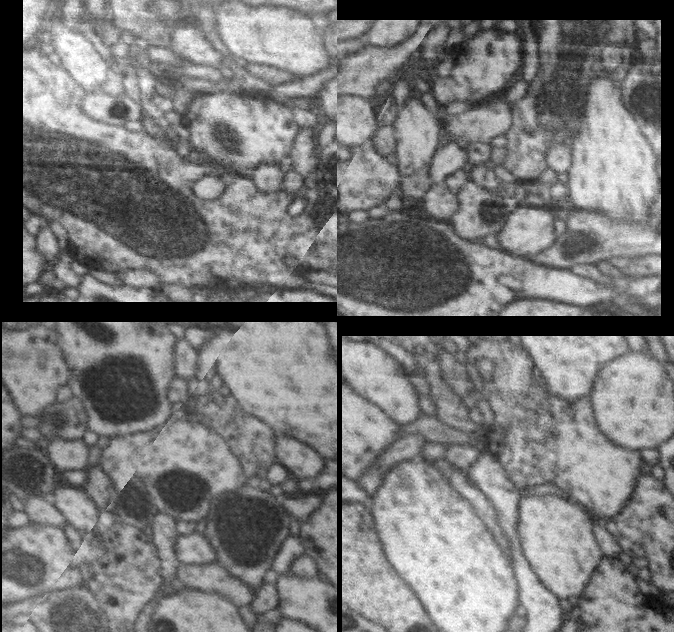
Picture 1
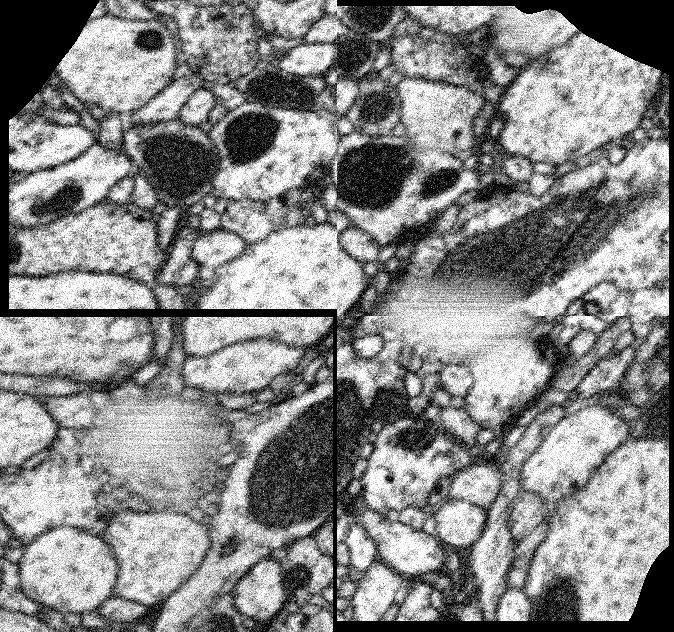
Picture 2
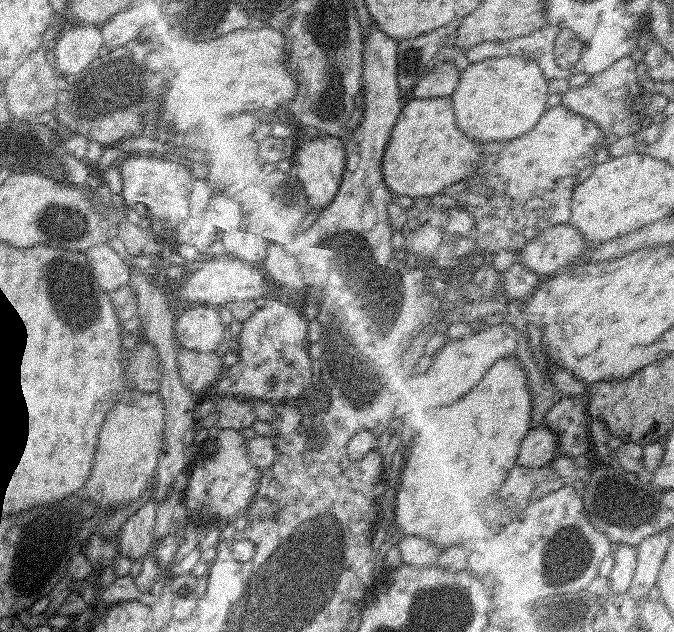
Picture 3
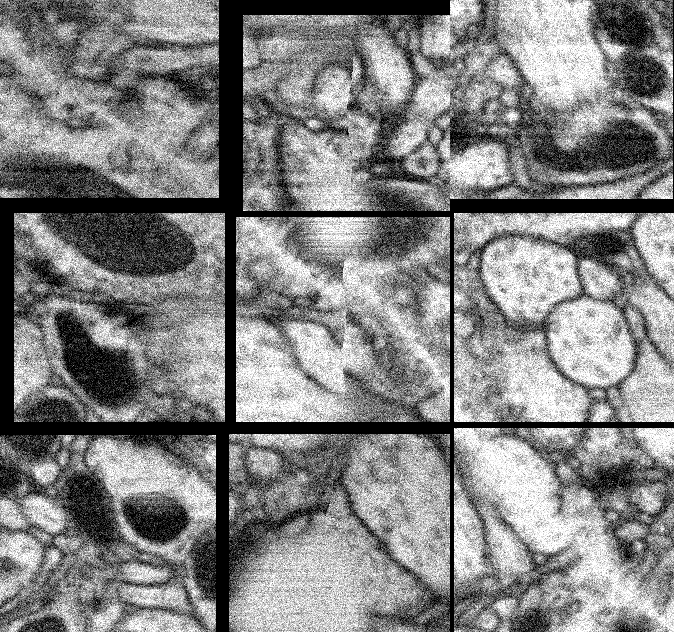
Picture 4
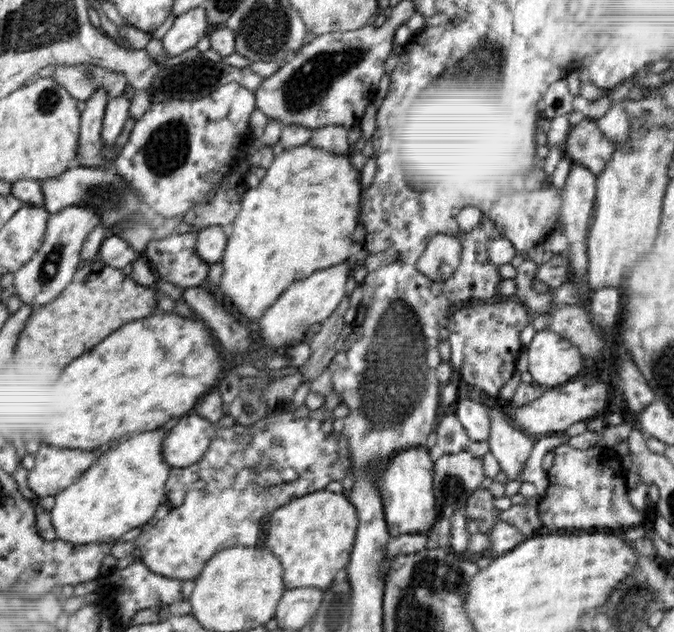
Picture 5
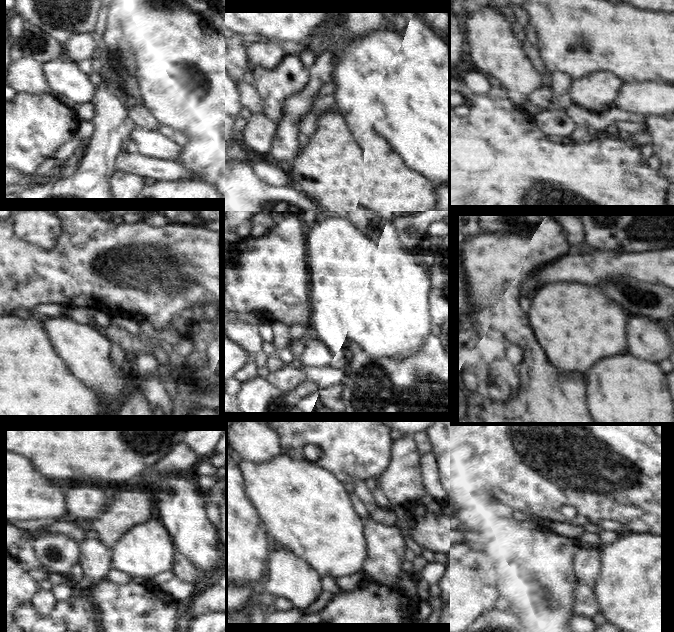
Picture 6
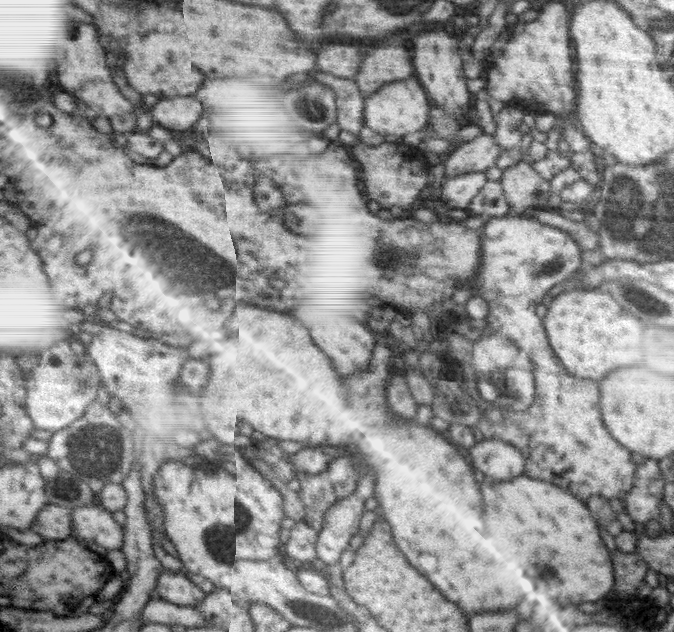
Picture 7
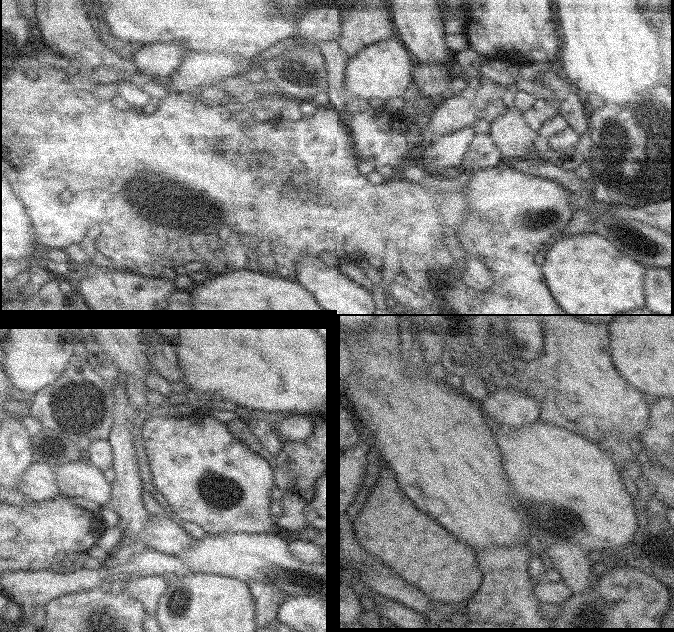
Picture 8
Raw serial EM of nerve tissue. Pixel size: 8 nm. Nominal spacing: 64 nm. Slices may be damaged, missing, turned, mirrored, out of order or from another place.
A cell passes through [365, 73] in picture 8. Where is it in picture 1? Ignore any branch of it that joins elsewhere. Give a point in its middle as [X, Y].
[351, 120]

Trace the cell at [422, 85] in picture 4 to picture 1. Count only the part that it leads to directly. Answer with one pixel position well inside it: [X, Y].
[483, 123]

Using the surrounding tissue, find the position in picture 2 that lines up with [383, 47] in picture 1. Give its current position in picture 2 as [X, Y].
[502, 592]

